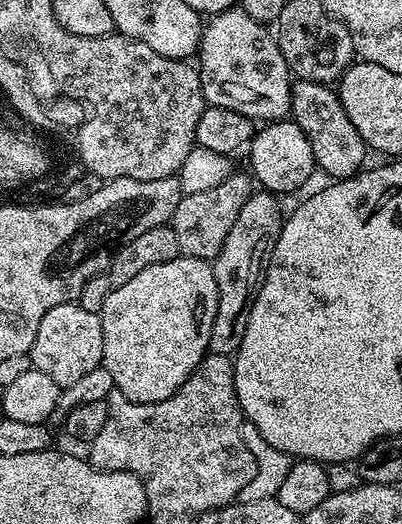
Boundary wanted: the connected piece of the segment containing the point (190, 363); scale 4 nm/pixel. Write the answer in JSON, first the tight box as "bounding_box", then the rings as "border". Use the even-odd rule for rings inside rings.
{"bounding_box":[98,256,218,402],"border":[[[180,256],[165,264],[153,264],[153,268],[145,268],[145,272],[133,276],[129,284],[111,289],[98,316],[103,329],[102,365],[113,376],[115,390],[130,402],[156,402],[173,396],[207,357],[218,307],[215,272],[205,258]]]}

